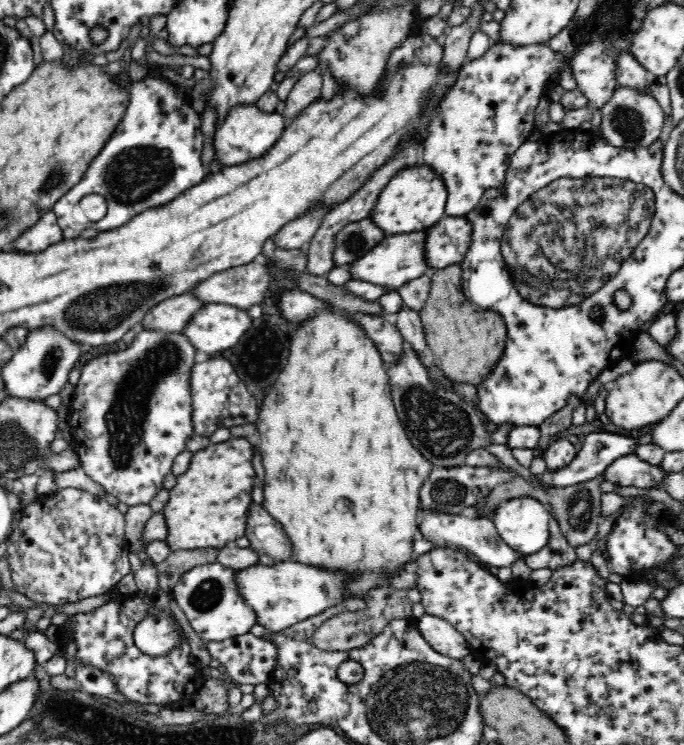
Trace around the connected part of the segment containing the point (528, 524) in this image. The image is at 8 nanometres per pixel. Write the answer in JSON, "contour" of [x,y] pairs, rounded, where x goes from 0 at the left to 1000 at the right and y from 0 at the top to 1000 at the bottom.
{"contour":[[[759,666],[734,672],[722,685],[718,699],[724,703],[728,717],[744,736],[763,746],[784,744],[789,736],[801,730],[803,723],[803,701],[806,690],[795,677],[776,666]]]}

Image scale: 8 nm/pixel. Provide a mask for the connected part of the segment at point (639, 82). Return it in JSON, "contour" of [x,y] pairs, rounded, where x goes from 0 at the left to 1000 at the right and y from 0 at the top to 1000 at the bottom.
{"contour":[[[918,70],[901,72],[902,110],[906,117],[930,119],[939,125],[955,110],[949,95]]]}

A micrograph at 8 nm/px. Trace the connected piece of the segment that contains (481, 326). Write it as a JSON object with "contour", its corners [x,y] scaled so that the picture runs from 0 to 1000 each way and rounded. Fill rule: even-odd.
{"contour":[[[659,354],[632,362],[630,392],[613,416],[621,456],[632,470],[633,486],[661,513],[693,515],[715,503],[740,467],[741,443],[734,423],[683,403],[675,391],[675,358]]]}

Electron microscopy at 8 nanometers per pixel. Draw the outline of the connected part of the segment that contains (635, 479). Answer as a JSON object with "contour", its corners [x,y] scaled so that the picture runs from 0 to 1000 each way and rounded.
{"contour":[[[927,608],[906,612],[904,617],[898,617],[882,636],[886,646],[892,646],[904,652],[930,652],[930,655],[953,656],[953,652],[968,644],[977,634],[971,634],[963,624],[953,626],[953,623],[942,620],[942,617],[936,616],[933,611]]]}

